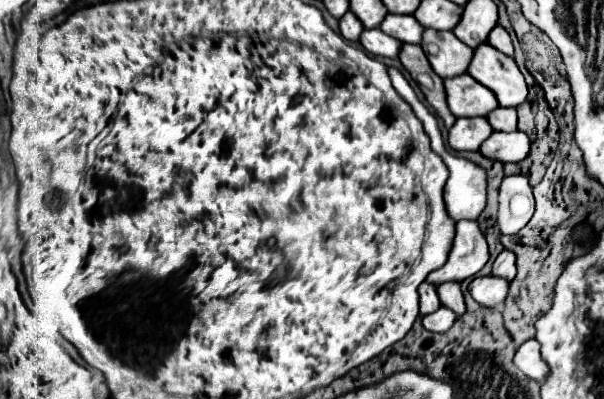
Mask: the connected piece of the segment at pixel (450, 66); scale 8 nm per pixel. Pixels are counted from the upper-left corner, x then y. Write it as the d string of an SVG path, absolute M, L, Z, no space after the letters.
M426 29L422 47L426 49L428 43L436 43L440 47L440 51L436 55L428 55L428 61L442 79L456 77L456 75L462 75L468 71L470 61L474 57L474 49L460 43L452 31Z

